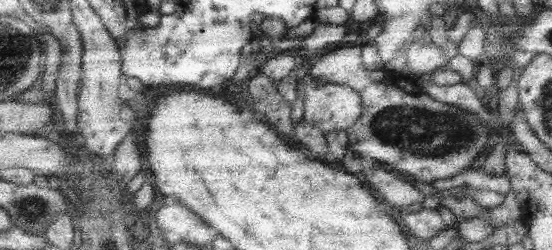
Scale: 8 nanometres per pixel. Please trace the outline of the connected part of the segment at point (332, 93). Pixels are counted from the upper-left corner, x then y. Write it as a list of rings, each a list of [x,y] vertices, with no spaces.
[[[310,74],[300,80],[296,85],[296,94],[303,98],[303,121],[311,127],[315,127],[323,135],[329,135],[335,131],[345,131],[348,127],[357,123],[362,113],[362,97],[353,88],[343,84],[320,84]]]

